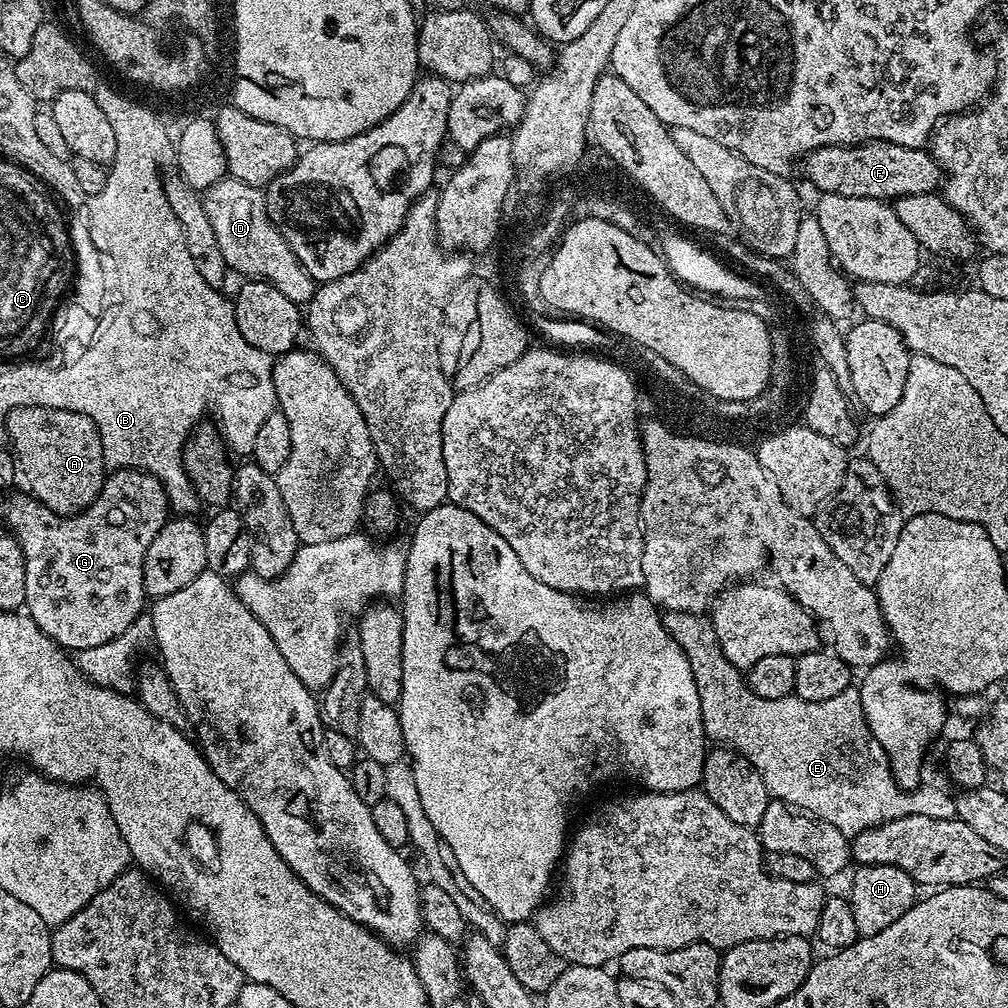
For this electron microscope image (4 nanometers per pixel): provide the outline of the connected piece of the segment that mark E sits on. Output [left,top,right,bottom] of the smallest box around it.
[666,612,938,838]

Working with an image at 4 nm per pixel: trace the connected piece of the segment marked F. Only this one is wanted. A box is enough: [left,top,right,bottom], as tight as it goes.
[803,140,942,202]

